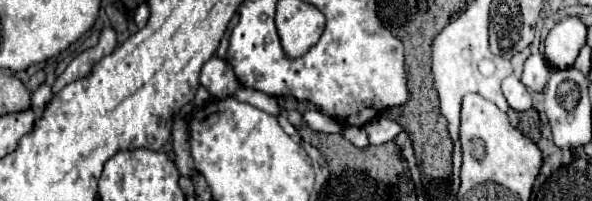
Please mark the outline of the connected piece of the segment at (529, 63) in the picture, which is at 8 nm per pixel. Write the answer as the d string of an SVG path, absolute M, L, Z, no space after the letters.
M539 53L529 55L525 61L525 67L523 67L521 83L527 89L543 91L547 85L547 79L549 79L549 67L547 67L547 61L543 59L543 55L539 55Z

